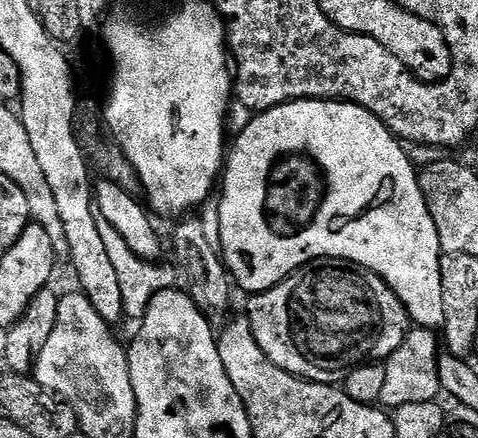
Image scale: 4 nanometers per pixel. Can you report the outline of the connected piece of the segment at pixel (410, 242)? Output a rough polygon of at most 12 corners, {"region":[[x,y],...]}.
{"region":[[344,100],[252,115],[221,176],[247,294],[350,260],[442,329],[408,149]]}

